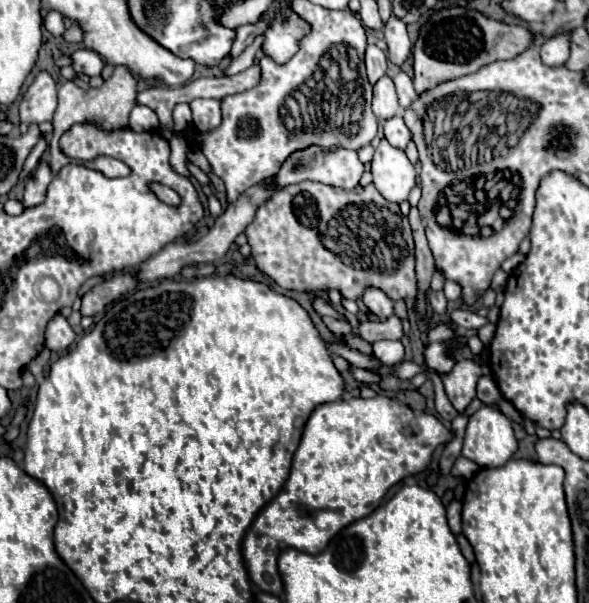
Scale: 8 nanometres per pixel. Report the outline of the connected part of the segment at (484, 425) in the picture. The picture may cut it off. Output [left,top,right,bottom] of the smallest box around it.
[462,406,518,468]

